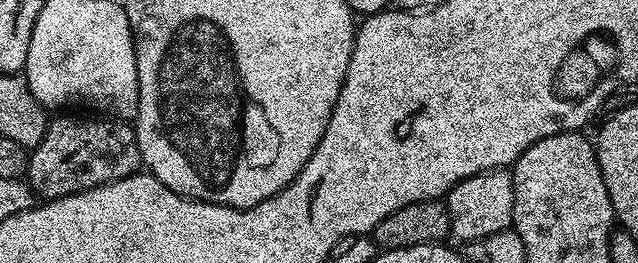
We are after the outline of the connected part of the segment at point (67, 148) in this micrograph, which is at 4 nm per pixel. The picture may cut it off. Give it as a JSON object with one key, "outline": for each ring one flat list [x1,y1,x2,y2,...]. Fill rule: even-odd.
{"outline":[[53,116,49,120,46,135,28,158,26,180,37,198,53,201,56,197,68,197,83,189,93,189,95,185,128,177,141,168,136,131,127,120,88,116,92,117]]}

